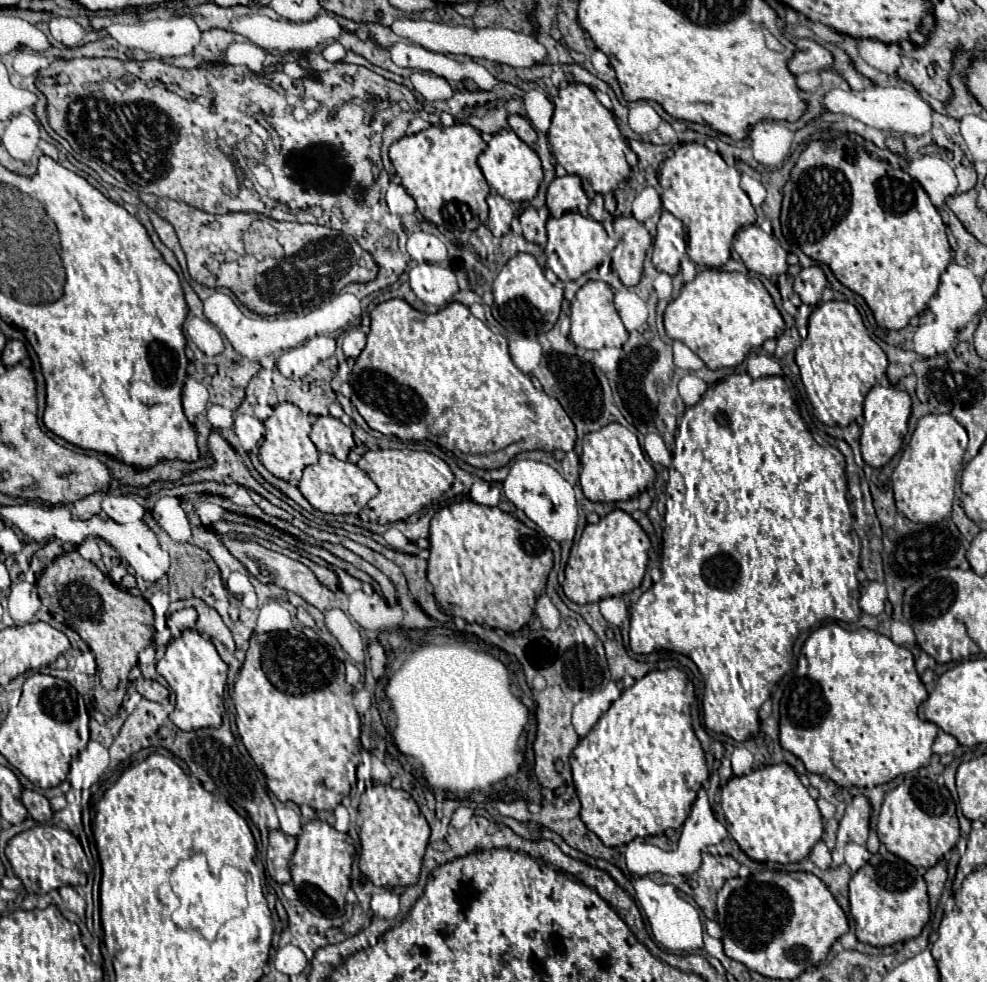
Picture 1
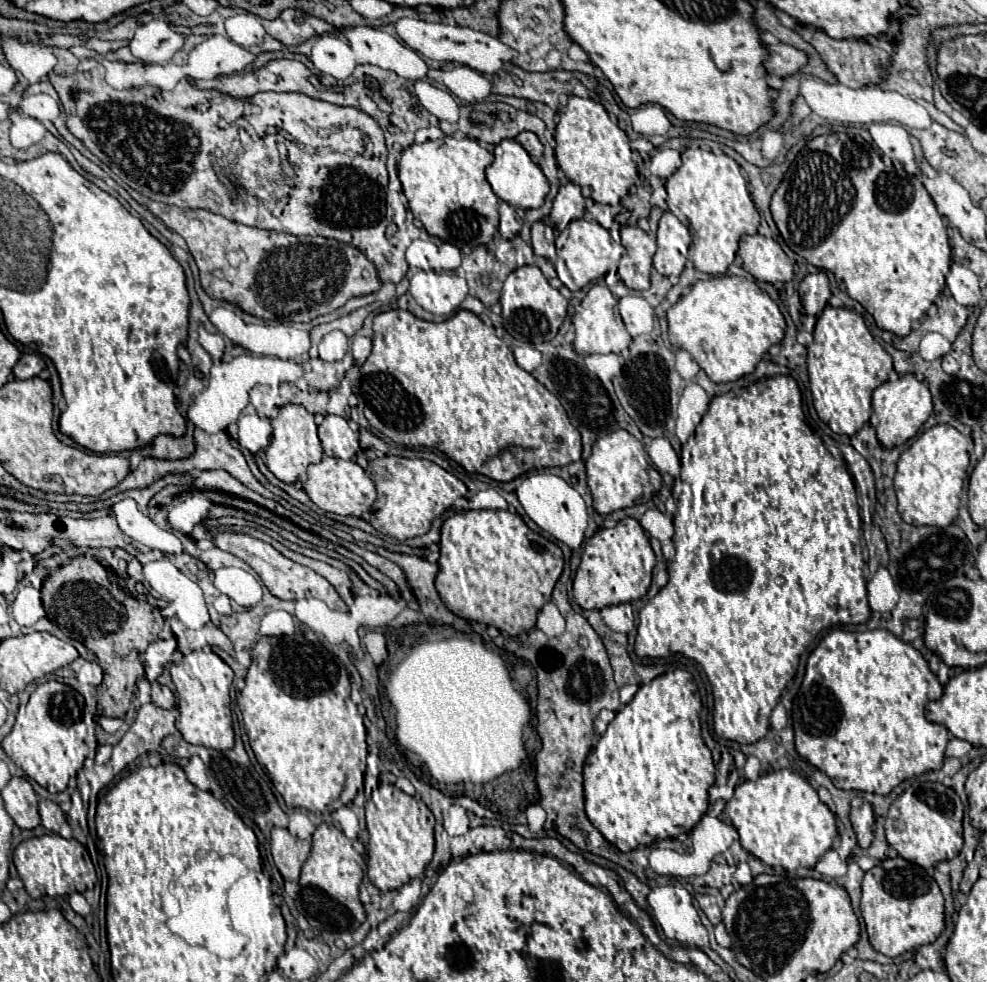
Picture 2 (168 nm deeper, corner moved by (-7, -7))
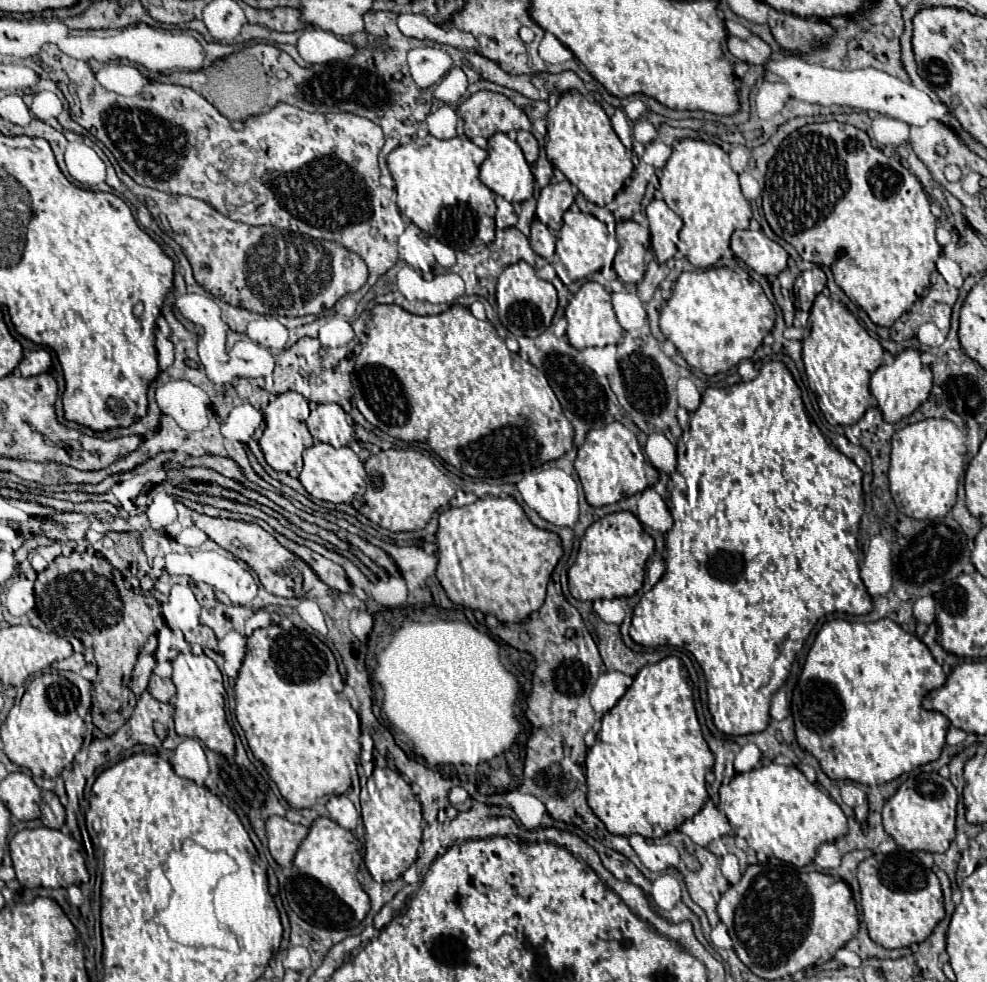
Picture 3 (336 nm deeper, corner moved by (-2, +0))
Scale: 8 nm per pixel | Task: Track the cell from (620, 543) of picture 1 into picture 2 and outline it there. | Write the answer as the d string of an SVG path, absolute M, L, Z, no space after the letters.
M625 517L615 527L599 529L587 539L581 565L573 579L573 599L583 609L603 609L607 605L631 603L645 597L651 573L655 567L655 553L637 519Z

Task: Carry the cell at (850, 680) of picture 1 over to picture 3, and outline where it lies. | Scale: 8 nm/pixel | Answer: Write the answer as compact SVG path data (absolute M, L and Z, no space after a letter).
M882 618L878 622L868 622L868 624L862 624L862 622L846 622L846 620L832 620L832 622L826 622L820 632L816 634L816 640L806 656L806 662L804 662L804 668L802 668L802 674L798 678L798 684L794 688L794 696L792 696L792 718L794 718L794 726L796 726L796 740L800 744L800 748L808 750L822 766L824 774L832 780L854 780L854 782L860 782L860 784L866 784L866 786L882 786L894 778L898 778L900 774L904 772L910 772L922 764L928 764L932 760L938 760L942 748L944 748L944 736L946 736L946 730L950 726L948 718L938 714L938 712L930 712L930 710L924 710L922 708L922 698L926 692L942 686L946 682L946 674L942 672L942 668L936 664L936 660L932 658L930 650L926 648L924 642L920 642L914 634L908 634L904 632L896 622L888 620L888 618Z

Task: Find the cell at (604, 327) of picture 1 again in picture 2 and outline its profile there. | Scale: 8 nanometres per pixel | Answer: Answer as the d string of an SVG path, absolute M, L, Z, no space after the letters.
M593 285L589 289L585 299L581 301L579 311L573 315L573 327L575 327L573 347L583 357L593 353L621 353L631 343L631 335L627 333L617 309L617 299L605 285Z

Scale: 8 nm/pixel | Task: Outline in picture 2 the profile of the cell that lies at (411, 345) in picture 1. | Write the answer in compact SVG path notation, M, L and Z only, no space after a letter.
M391 309L385 313L375 315L373 319L373 351L367 357L367 361L361 367L361 411L365 413L371 427L381 431L385 437L395 441L397 445L407 447L435 447L449 455L453 461L457 461L467 473L481 473L485 477L491 477L495 481L513 481L519 475L533 471L533 469L545 469L545 467L557 467L557 465L569 465L573 461L581 459L581 437L579 431L571 425L561 401L547 391L531 373L521 369L513 357L513 351L493 333L491 327L487 327L475 313L471 311L459 311L451 319L441 323L427 323L423 319L417 319L409 311Z

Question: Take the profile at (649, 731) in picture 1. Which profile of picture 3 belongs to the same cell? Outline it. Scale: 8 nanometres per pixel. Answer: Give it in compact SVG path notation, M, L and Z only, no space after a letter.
M668 656L656 664L644 666L618 704L602 718L596 744L586 756L588 806L616 836L640 834L644 838L662 838L692 818L706 802L706 772L714 766L714 756L702 738L696 718L688 670L680 658Z

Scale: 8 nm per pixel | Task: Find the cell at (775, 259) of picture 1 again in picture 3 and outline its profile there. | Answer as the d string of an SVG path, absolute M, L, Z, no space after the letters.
M734 230L730 248L738 262L762 276L778 276L786 268L788 252L764 232Z

